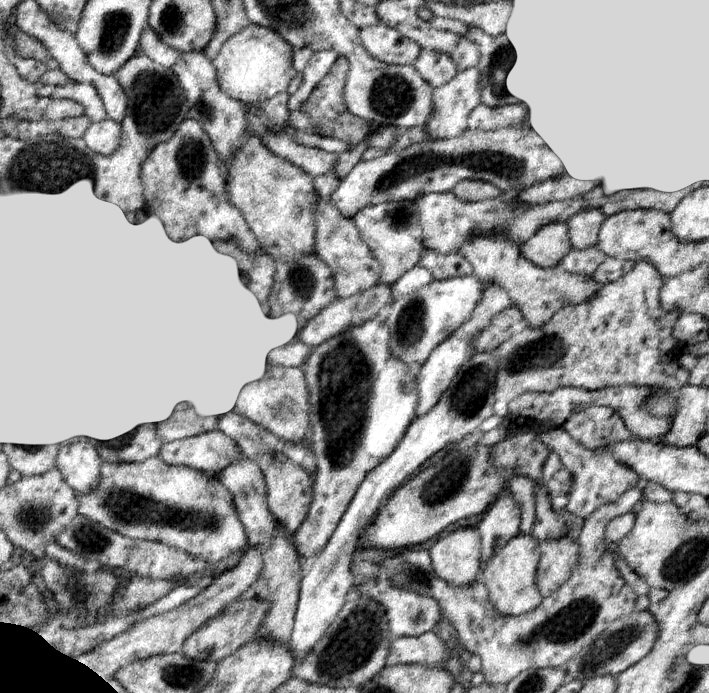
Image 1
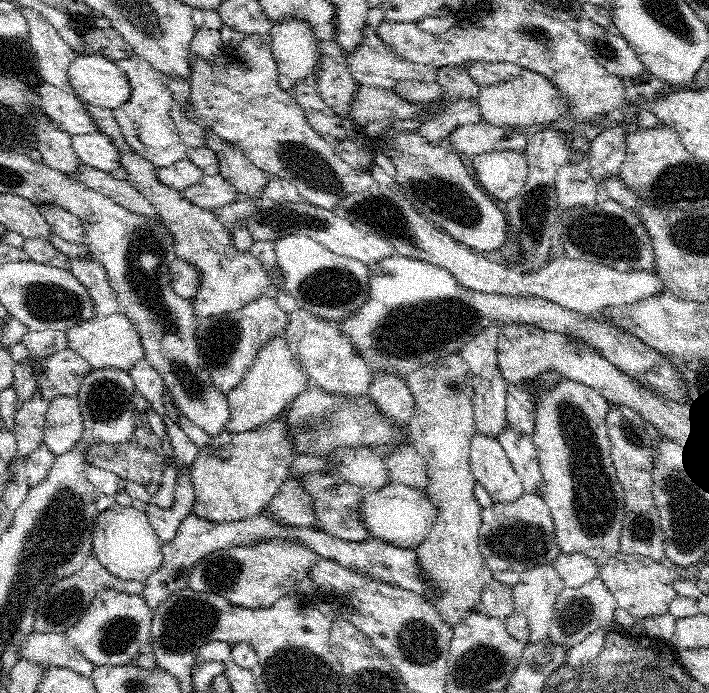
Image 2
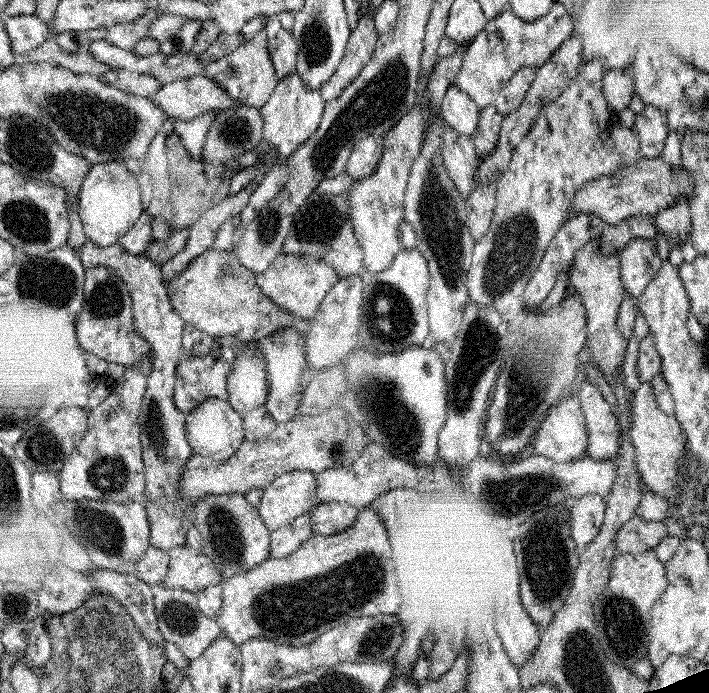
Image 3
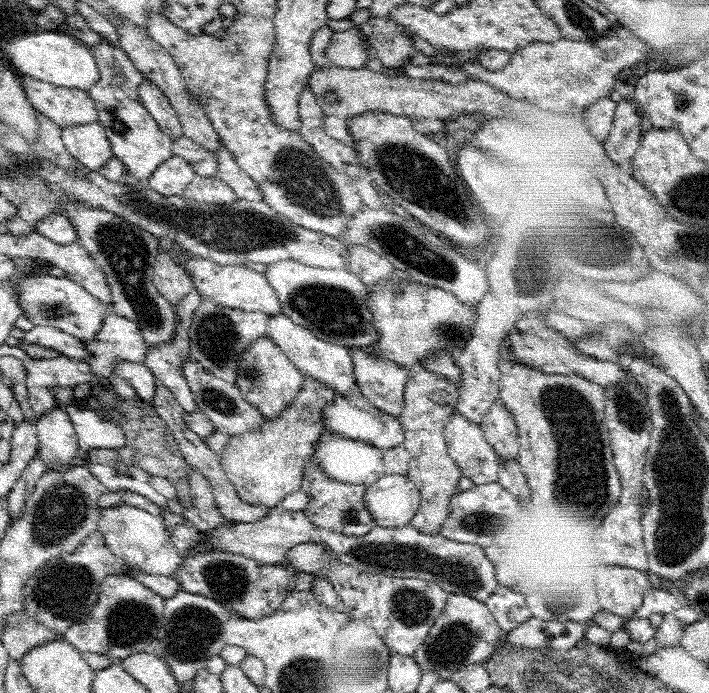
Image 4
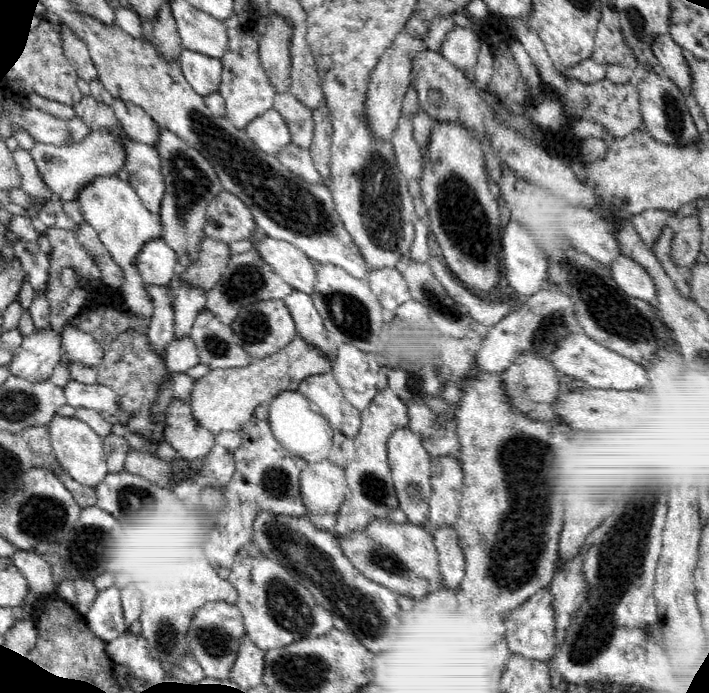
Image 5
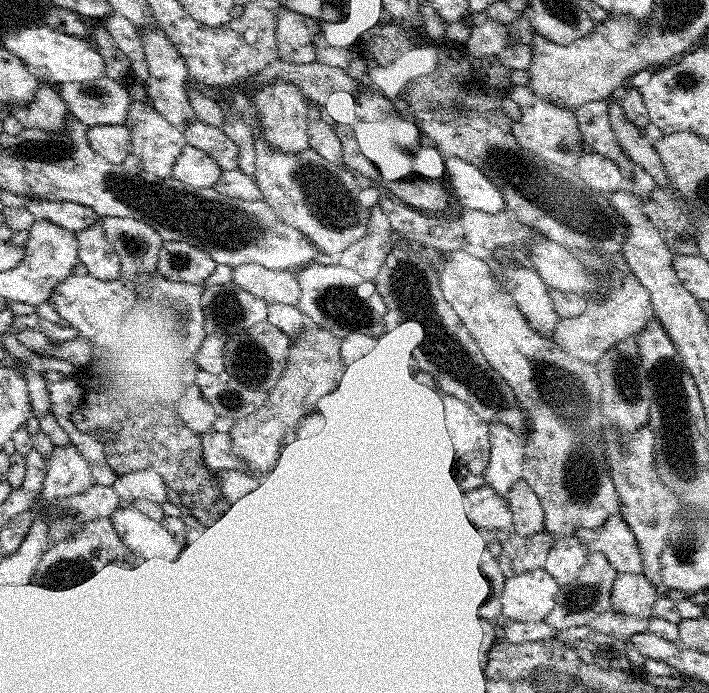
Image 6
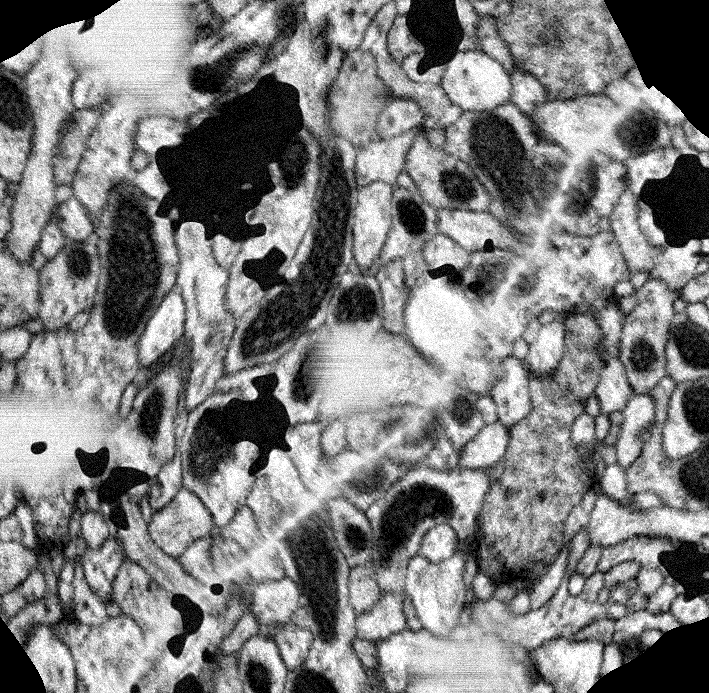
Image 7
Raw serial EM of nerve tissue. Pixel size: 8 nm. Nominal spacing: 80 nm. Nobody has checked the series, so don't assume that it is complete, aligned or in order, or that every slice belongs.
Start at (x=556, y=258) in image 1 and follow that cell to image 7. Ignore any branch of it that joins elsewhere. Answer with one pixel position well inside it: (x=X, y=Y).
(x=242, y=530)

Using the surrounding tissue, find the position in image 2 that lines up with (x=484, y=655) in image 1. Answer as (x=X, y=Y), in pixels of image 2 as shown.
(x=595, y=110)

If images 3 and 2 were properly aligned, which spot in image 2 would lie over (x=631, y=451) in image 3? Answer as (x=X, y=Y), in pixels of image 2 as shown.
(x=538, y=120)

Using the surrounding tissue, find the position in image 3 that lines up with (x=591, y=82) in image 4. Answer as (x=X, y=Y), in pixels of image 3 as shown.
(x=679, y=492)

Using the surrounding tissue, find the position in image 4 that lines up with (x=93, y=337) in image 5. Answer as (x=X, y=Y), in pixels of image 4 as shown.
(x=102, y=416)

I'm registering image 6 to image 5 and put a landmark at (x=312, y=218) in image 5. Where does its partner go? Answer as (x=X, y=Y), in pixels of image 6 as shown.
(x=261, y=232)

